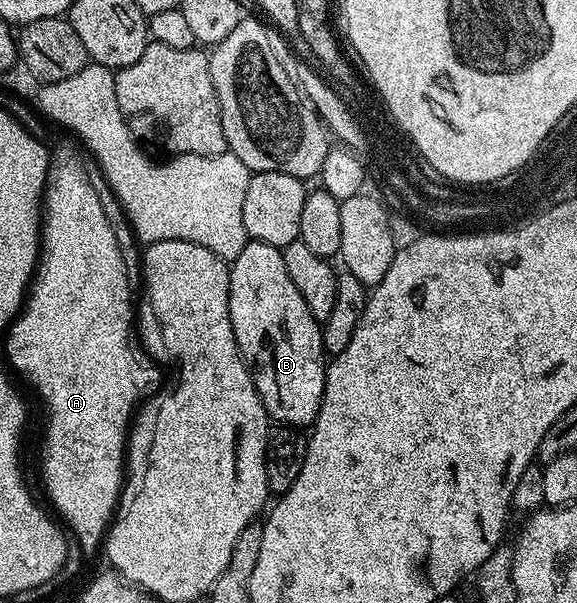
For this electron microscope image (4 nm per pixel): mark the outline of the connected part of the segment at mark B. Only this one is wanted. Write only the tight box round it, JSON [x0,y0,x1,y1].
[229,241,328,428]

